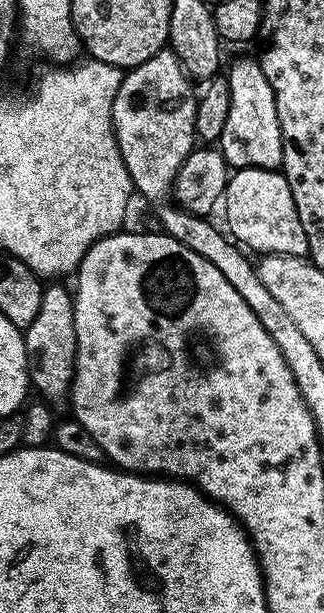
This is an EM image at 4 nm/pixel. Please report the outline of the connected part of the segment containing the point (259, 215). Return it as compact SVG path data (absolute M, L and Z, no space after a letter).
M241 168L230 173L227 191L221 201L222 211L227 211L226 231L244 249L252 248L255 254L285 254L286 256L308 255L305 230L301 226L301 218L297 218L297 210L293 202L293 190L289 190L289 182L283 177L282 171L274 168Z

